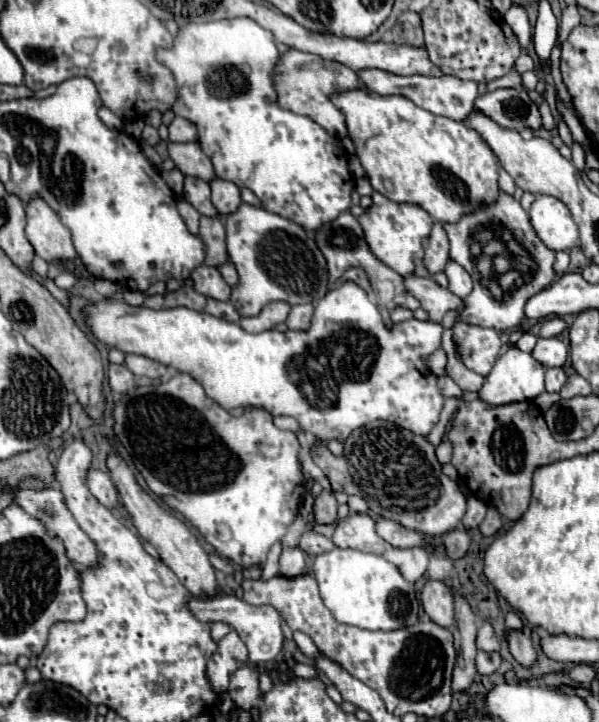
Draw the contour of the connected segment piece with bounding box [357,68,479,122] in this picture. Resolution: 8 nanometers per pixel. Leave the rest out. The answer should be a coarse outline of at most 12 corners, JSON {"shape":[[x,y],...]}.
{"shape":[[357,72],[375,94],[401,94],[419,108],[463,122],[477,82],[453,76]]}

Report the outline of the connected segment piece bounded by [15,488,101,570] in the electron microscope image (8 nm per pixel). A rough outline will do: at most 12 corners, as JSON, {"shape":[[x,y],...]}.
{"shape":[[59,488],[19,490],[15,504],[39,516],[79,568],[93,568],[97,544],[79,528]]}

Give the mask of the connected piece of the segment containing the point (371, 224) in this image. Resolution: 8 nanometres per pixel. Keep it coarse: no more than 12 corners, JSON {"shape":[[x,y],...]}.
{"shape":[[373,192],[359,216],[369,250],[411,276],[433,218]]}

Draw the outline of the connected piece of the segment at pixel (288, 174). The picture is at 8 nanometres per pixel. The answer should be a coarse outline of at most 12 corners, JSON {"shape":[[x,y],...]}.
{"shape":[[247,18],[155,58],[215,176],[311,232],[351,208],[339,142],[277,106]]}

